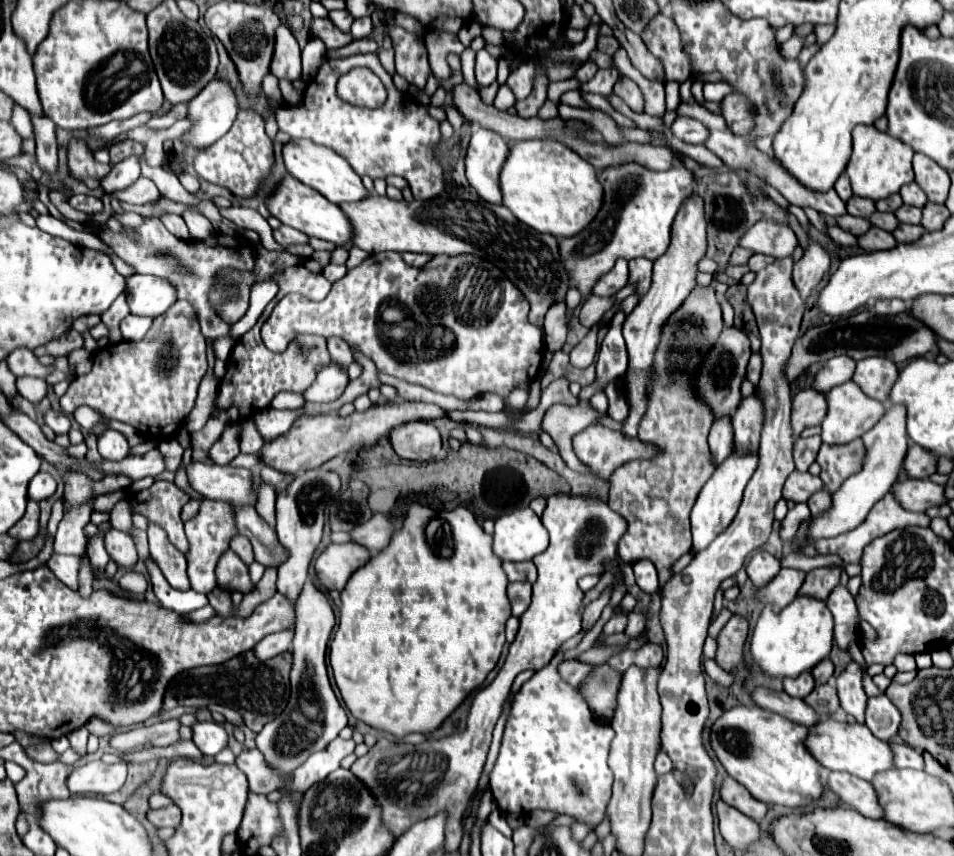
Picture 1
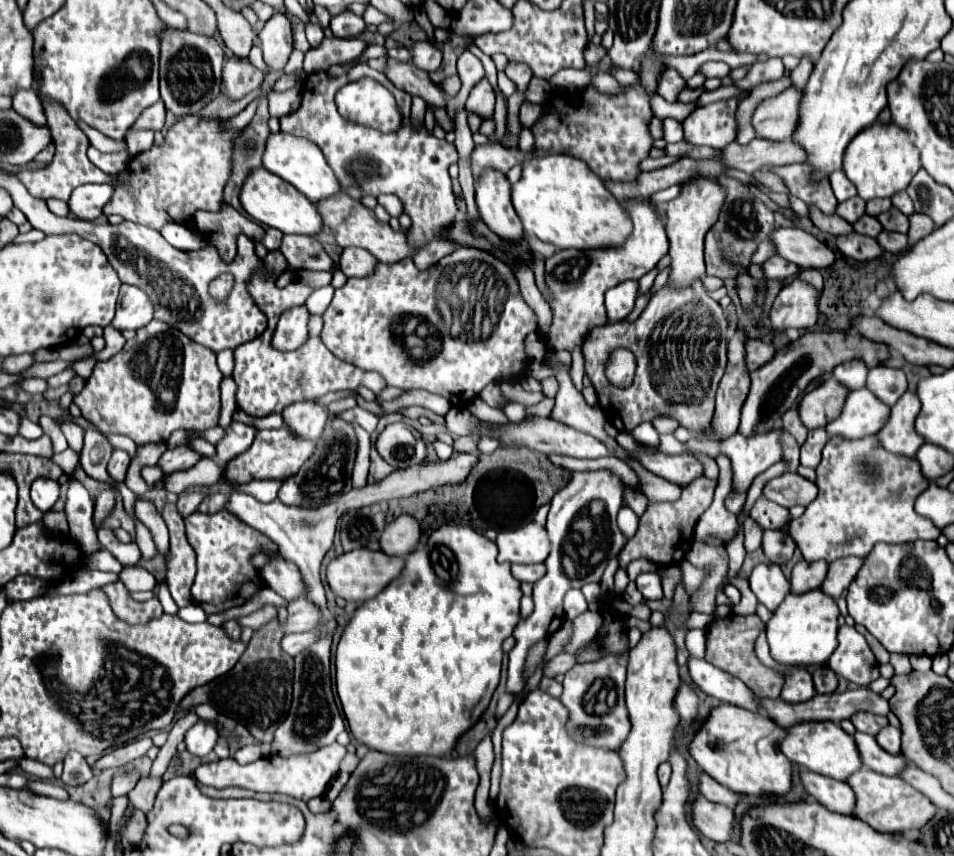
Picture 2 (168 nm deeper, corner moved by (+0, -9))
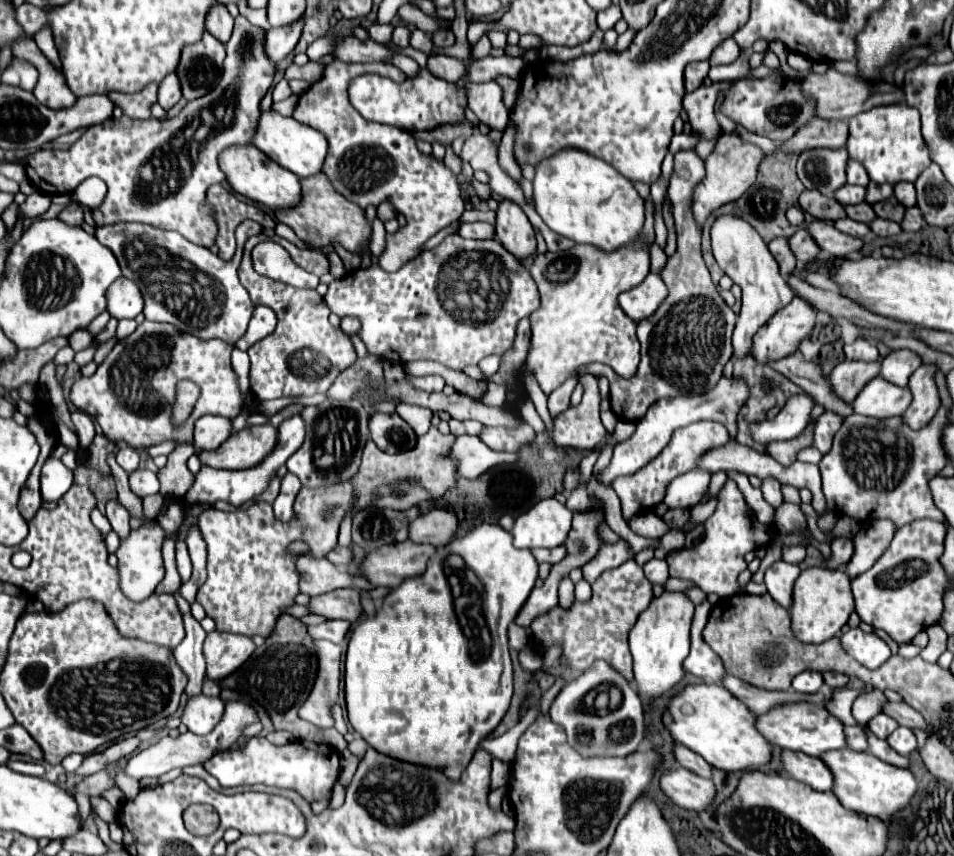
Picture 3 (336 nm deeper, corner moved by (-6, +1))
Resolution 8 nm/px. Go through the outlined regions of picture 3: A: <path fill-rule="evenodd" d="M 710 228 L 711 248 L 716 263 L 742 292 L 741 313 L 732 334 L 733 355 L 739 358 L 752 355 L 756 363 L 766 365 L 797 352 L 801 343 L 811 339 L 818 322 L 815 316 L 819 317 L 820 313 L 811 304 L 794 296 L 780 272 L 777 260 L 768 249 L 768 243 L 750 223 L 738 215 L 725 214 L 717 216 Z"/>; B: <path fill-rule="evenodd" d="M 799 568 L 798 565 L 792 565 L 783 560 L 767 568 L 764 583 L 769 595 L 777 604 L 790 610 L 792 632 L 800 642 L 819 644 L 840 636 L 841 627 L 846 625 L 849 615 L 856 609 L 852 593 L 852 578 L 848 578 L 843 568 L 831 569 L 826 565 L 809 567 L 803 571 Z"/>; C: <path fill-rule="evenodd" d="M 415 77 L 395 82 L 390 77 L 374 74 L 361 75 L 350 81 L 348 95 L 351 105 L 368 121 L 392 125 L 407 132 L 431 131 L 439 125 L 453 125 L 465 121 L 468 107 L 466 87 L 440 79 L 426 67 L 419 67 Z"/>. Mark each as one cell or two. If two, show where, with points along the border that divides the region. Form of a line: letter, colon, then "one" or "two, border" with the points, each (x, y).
A: two, border (794, 296), (754, 333), (751, 339), (750, 354)
B: two, border (801, 570), (793, 583), (790, 609)
C: one

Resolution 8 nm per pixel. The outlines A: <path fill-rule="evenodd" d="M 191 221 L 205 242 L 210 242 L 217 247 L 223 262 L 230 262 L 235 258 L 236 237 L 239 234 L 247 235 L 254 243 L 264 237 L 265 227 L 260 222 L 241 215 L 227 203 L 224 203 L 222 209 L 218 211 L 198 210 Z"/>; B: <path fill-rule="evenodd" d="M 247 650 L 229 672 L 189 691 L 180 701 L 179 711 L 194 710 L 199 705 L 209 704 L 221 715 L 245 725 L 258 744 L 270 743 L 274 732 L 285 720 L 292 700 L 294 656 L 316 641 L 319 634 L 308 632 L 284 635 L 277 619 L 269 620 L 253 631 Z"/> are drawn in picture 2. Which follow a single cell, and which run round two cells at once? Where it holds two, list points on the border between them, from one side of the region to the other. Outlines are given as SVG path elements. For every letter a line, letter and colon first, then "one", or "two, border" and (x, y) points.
A: one
B: two, border (284, 635), (279, 641), (280, 648), (293, 656)

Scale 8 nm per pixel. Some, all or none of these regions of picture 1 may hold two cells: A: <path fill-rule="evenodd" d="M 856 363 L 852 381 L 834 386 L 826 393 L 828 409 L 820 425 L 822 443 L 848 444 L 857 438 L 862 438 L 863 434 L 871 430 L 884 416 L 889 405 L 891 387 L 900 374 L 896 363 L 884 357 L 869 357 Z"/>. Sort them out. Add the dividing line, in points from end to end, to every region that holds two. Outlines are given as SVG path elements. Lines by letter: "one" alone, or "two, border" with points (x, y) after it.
A: two, border (852, 381), (865, 393), (878, 399), (886, 406)

